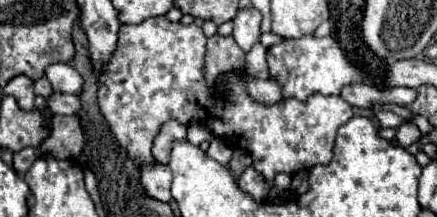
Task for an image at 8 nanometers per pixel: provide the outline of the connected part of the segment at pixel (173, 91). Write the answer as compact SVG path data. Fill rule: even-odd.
M151 17L139 25L121 25L119 47L115 51L115 59L111 59L111 67L107 67L107 75L103 75L103 79L99 79L99 107L101 107L103 117L107 119L113 135L117 137L121 147L127 149L127 153L133 161L139 163L139 159L153 159L151 135L155 135L155 127L159 127L159 123L163 123L163 119L175 117L183 125L187 125L189 121L203 123L203 113L205 113L207 129L215 137L225 139L231 147L233 147L233 141L237 141L237 147L247 149L253 157L253 167L267 179L269 185L273 185L273 179L277 173L295 175L303 169L331 163L337 129L353 117L353 109L347 101L343 101L341 97L333 97L333 95L331 97L315 95L315 99L311 99L311 103L299 103L297 99L287 99L287 101L279 101L279 103L267 107L267 105L255 103L245 93L245 83L235 73L227 75L227 81L229 81L233 93L225 101L215 91L209 91L205 87L205 79L201 73L203 59L205 59L205 35L203 35L201 27L197 27L197 25L169 23L165 17Z

